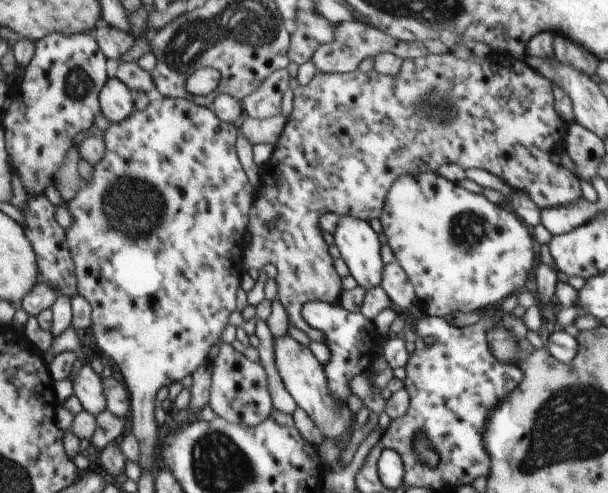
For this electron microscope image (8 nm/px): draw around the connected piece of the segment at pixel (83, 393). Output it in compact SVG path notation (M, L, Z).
M89 362L86 366L81 367L73 383L73 392L79 398L83 410L95 416L108 410L108 398L104 380L99 374L93 372Z

